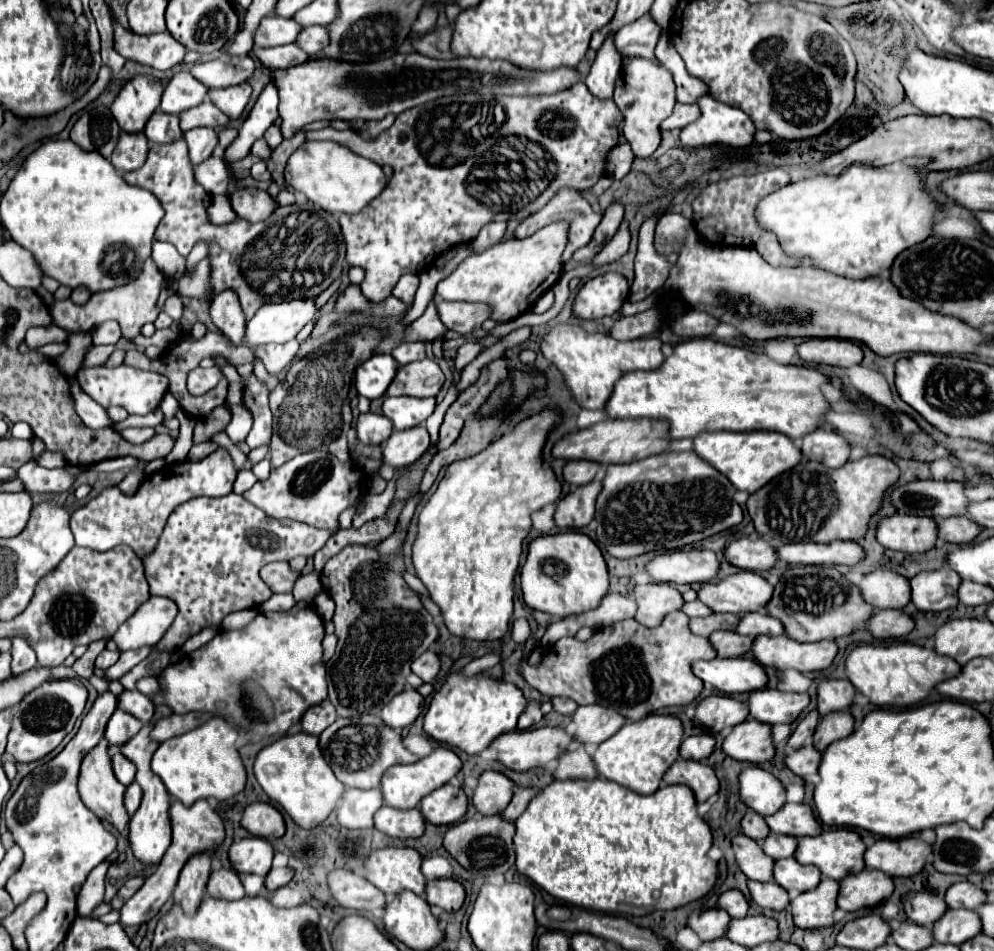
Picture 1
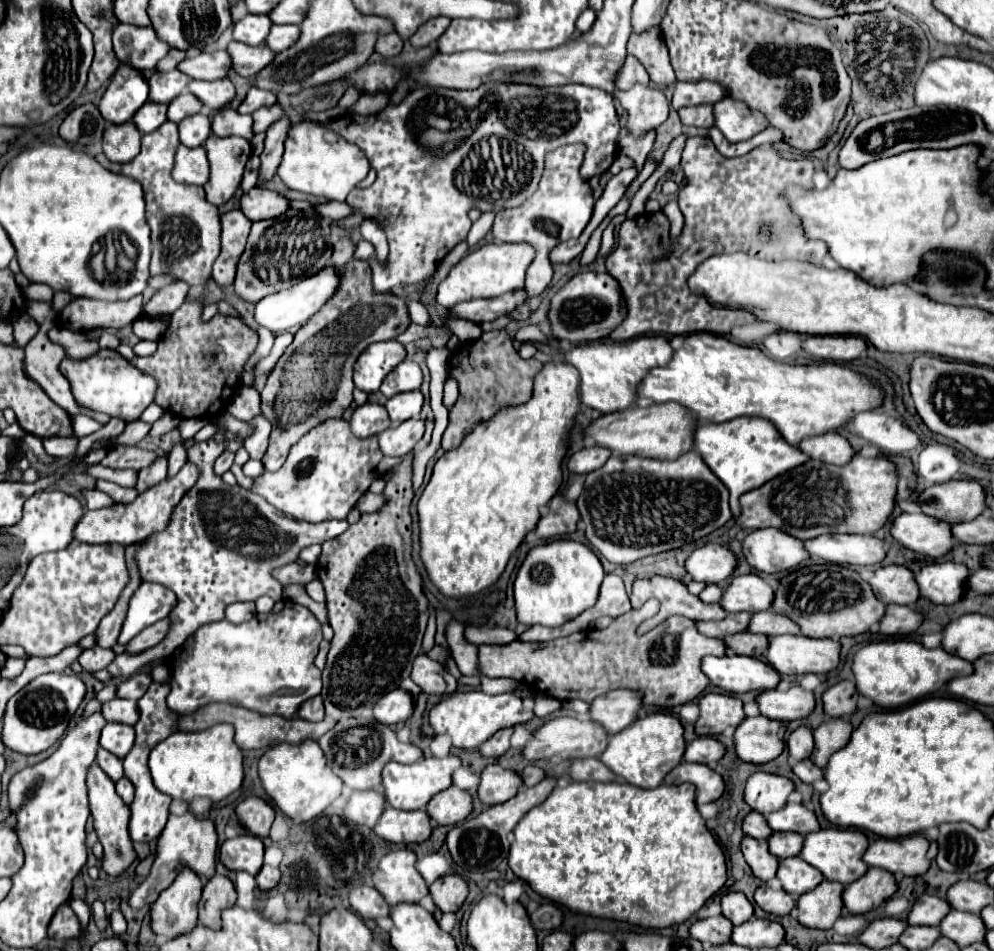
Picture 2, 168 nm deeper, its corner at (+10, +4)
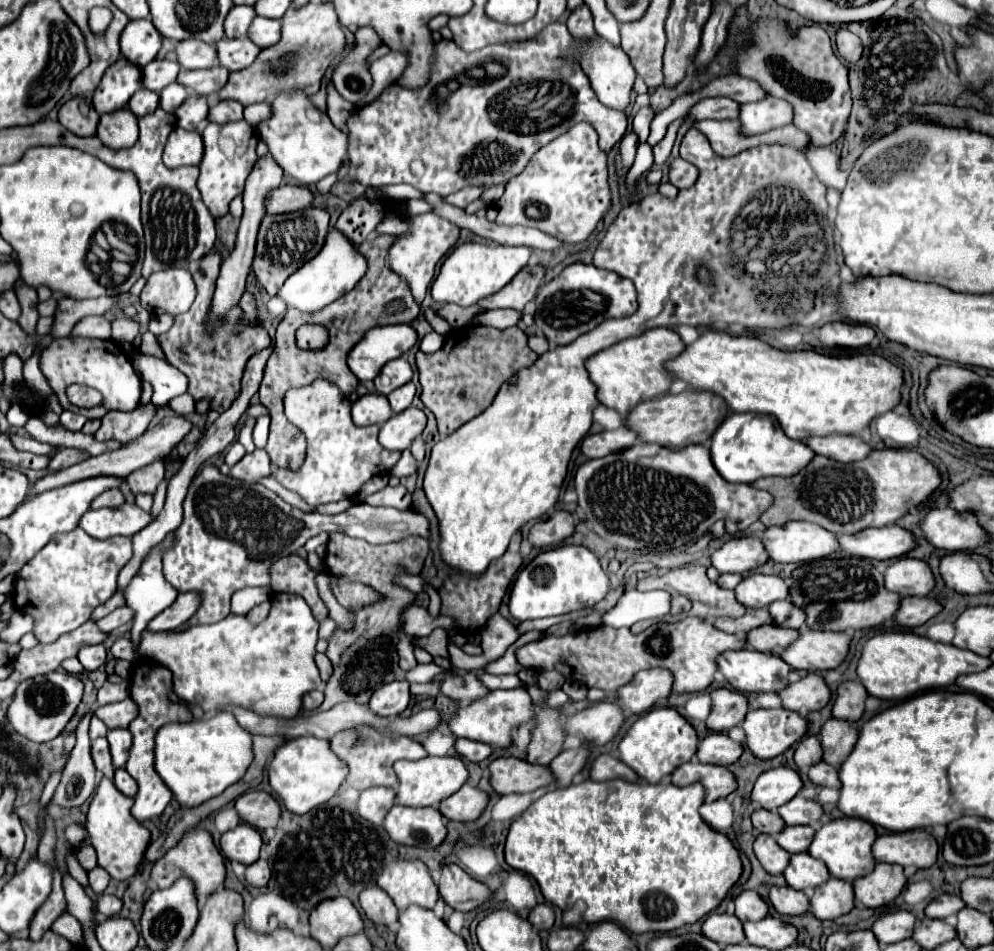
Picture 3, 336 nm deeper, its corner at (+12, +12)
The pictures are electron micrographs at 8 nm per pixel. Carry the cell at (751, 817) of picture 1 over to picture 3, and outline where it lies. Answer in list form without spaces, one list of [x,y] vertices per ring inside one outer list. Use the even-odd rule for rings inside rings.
[[[756,809],[756,811],[752,813],[752,825],[754,825],[760,833],[774,835],[774,833],[780,833],[780,831],[782,831],[784,821],[780,819],[778,813],[772,813],[772,811],[766,811],[766,809]]]

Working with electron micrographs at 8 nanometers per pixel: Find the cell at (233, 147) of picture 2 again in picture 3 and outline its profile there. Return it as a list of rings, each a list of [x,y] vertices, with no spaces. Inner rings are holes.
[[[208,123],[202,131],[206,149],[204,149],[204,157],[200,163],[198,189],[202,193],[206,207],[210,209],[214,217],[226,215],[230,201],[244,191],[244,181],[258,159],[256,157],[258,139],[252,139],[252,133],[254,133],[252,127],[230,129],[230,125],[216,125],[216,123]]]

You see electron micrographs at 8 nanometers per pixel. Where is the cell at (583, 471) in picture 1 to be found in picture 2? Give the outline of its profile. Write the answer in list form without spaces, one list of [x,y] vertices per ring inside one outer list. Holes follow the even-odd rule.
[[[586,447],[586,449],[580,449],[578,453],[574,453],[568,459],[568,469],[572,473],[596,471],[608,461],[610,455],[612,455],[612,451],[606,449],[606,447]]]

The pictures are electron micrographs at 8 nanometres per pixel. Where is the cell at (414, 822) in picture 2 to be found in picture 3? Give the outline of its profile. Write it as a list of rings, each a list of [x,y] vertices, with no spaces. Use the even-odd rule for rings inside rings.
[[[392,805],[384,829],[392,841],[414,847],[438,847],[446,837],[446,825],[436,807]]]

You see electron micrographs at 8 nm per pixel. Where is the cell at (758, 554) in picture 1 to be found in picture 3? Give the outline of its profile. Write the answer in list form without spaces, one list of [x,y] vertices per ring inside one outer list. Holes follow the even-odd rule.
[[[804,521],[766,527],[760,539],[774,563],[806,563],[838,549],[838,541],[830,531]]]

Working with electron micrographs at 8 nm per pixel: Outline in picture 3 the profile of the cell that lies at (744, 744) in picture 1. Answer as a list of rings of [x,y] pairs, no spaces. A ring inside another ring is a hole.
[[[756,709],[742,723],[746,745],[758,759],[772,759],[798,743],[806,733],[806,719],[788,709]]]

